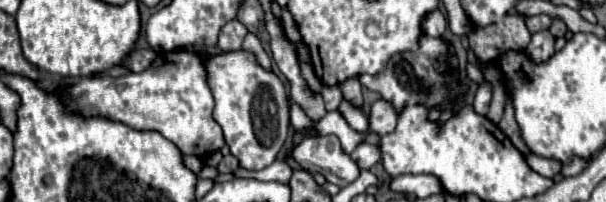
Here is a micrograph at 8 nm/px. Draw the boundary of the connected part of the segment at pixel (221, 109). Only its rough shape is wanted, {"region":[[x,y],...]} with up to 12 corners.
{"region":[[253,53],[205,61],[239,167],[269,167],[289,135],[285,85]]}

